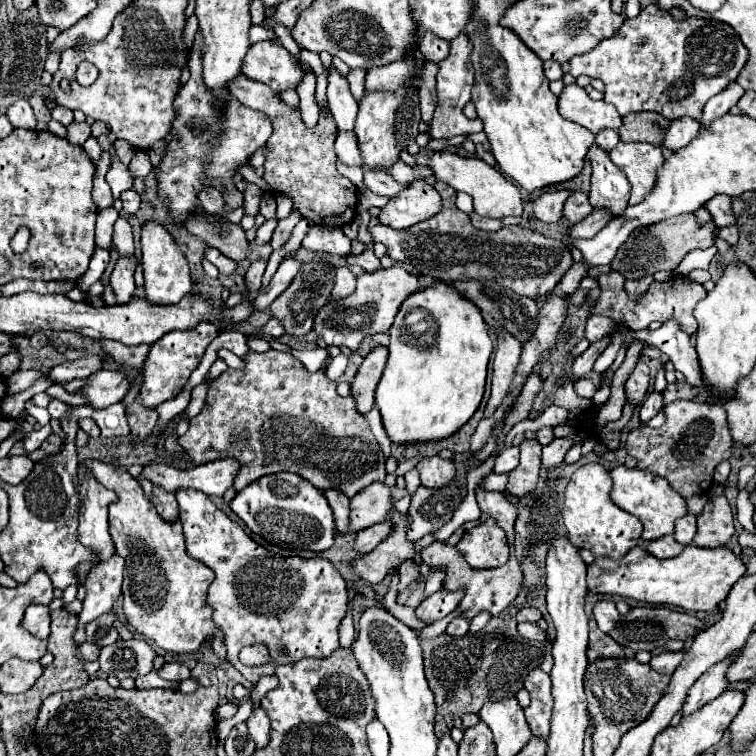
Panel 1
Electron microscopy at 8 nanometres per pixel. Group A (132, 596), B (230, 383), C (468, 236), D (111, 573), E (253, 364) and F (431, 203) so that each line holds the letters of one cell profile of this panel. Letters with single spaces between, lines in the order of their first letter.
A
B E
C
D
F

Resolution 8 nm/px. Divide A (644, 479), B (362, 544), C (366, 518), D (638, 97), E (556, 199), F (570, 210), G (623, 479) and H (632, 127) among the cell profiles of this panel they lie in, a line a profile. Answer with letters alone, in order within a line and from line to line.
A G
B
C
D
E
F
H

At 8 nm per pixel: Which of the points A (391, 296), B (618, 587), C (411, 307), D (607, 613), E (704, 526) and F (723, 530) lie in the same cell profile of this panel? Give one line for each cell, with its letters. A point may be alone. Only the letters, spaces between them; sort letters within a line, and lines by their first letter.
A
B
C
D
E F

